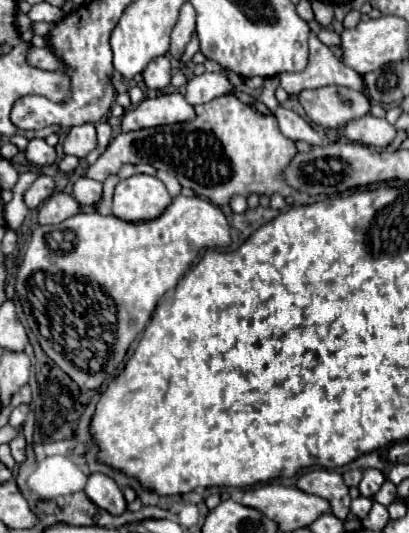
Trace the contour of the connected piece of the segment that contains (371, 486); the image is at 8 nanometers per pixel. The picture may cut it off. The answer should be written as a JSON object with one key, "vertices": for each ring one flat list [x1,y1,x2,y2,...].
{"vertices":[[366,469,364,471,364,477,362,477,362,481,360,481,360,485,358,485,358,489,360,489,360,493,364,495,364,497,374,497,376,493,378,493,378,489,382,487,382,483,384,483,386,479,384,479,384,475,382,475,382,471,380,469]]}

